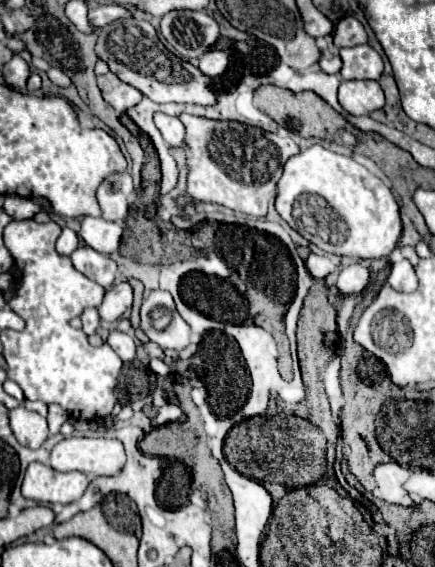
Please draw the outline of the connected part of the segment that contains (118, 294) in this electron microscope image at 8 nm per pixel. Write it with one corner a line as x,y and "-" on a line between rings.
128,282
114,284
110,290
106,290
102,304
98,306
98,314
102,320
114,322
124,316
124,312
132,306
132,286

